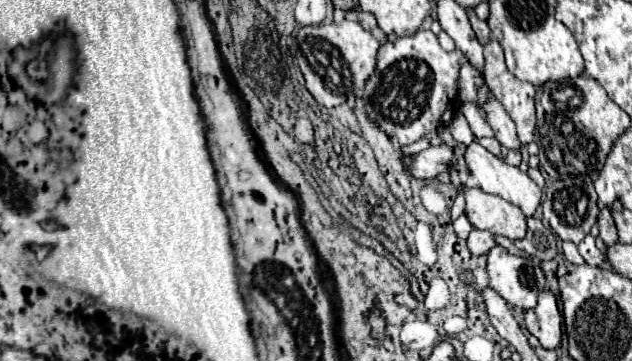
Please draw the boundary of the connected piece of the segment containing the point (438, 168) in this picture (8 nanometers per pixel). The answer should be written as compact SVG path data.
M440 128L440 138L444 140L442 146L430 146L428 150L410 156L408 170L414 178L438 178L442 172L450 170L450 162L454 160L452 148L456 146L456 140L448 128Z

